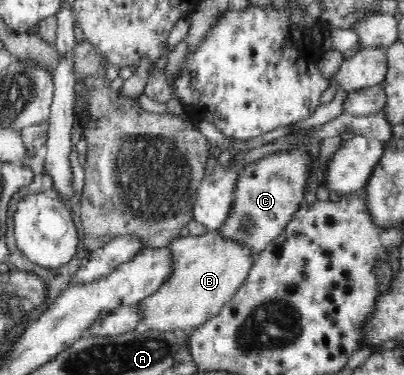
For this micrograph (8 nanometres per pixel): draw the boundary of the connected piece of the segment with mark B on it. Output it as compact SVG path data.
M219 229L197 236L186 233L174 239L171 248L176 256L175 272L157 294L137 304L145 313L139 329L181 330L205 324L241 288L258 256L249 243L223 235Z

